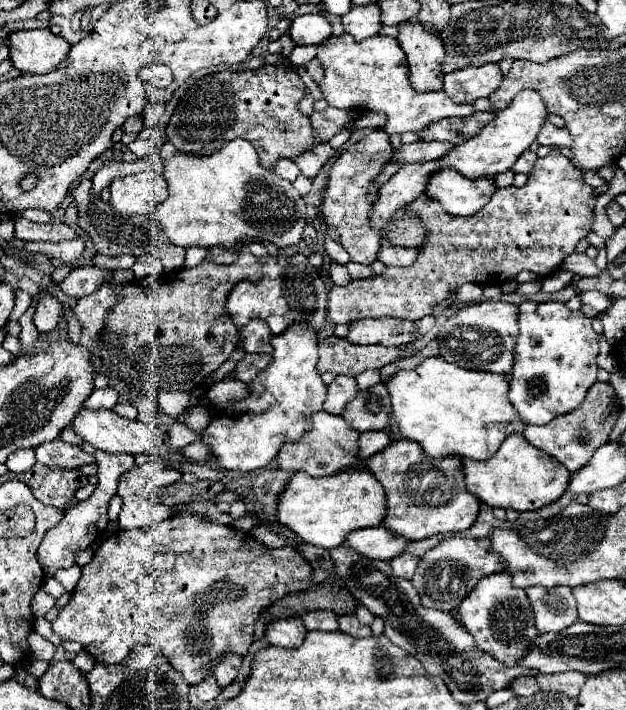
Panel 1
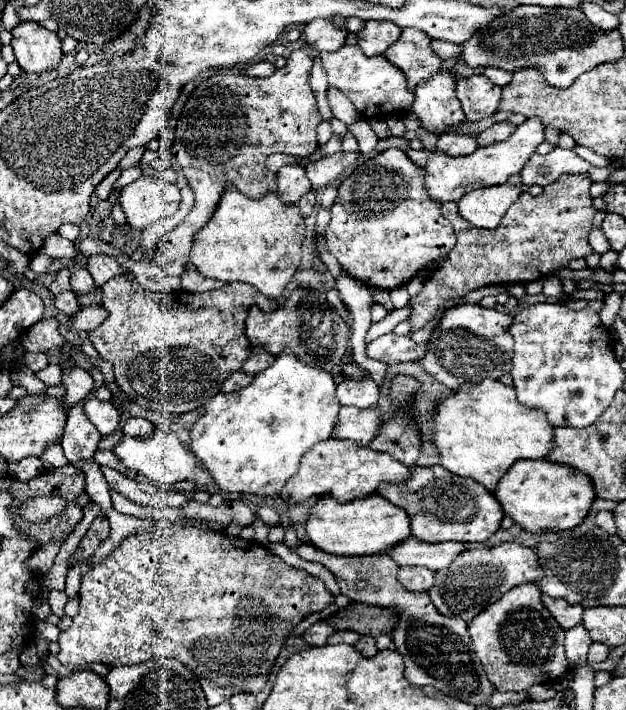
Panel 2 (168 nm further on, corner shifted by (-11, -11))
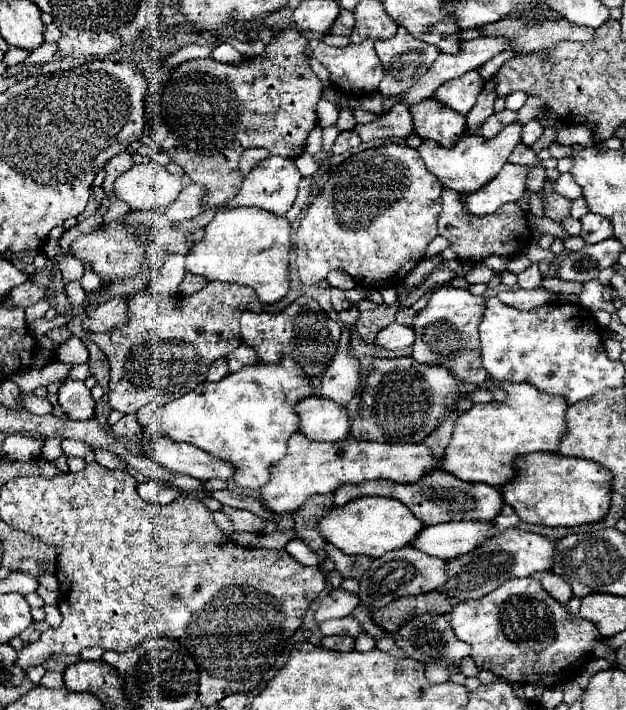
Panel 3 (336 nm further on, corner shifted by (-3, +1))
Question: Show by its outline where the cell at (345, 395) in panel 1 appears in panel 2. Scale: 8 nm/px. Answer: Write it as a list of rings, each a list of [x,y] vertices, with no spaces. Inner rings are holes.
[[[343,380],[337,386],[337,398],[341,406],[357,406],[357,408],[371,408],[379,400],[377,384],[369,380]]]

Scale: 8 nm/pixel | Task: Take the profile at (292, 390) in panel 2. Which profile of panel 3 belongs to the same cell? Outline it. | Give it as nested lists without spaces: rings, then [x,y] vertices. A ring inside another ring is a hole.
[[[283,356],[279,364],[255,364],[251,368],[243,368],[235,374],[225,376],[219,382],[203,382],[193,392],[165,404],[161,414],[153,416],[151,424],[143,430],[143,442],[151,444],[153,440],[165,436],[173,442],[193,444],[205,452],[211,452],[217,458],[231,462],[235,468],[233,480],[237,480],[241,488],[261,488],[269,480],[269,468],[285,456],[289,436],[299,430],[299,416],[295,416],[293,406],[299,400],[313,396],[311,384],[313,382],[303,376],[303,370],[289,356]]]

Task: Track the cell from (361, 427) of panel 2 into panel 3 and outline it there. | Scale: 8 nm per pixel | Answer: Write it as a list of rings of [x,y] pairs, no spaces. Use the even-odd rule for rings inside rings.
[[[309,396],[295,404],[299,414],[299,432],[315,442],[337,442],[349,434],[349,416],[333,400]]]

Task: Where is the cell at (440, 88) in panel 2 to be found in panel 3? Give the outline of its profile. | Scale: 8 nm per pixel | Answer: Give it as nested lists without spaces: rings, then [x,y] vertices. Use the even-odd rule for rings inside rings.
[[[431,98],[417,104],[411,110],[411,116],[415,134],[423,140],[433,140],[443,148],[455,146],[455,142],[465,134],[465,116],[451,112],[451,108],[443,108],[443,104],[435,104]]]

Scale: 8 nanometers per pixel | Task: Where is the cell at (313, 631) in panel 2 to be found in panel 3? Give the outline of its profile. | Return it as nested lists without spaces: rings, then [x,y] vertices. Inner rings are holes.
[[[335,588],[331,590],[329,596],[325,596],[315,612],[315,620],[317,622],[325,622],[331,618],[345,618],[353,612],[353,608],[359,604],[357,594],[347,592],[343,588]]]

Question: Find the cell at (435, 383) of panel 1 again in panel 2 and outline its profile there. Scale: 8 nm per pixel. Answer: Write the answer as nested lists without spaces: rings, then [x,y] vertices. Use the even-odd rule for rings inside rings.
[[[483,380],[477,384],[465,382],[457,392],[437,402],[431,440],[439,450],[441,466],[457,476],[473,478],[493,492],[515,460],[547,456],[553,442],[553,428],[547,424],[543,412],[521,408],[513,386],[505,386],[499,380]]]

